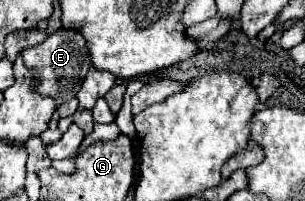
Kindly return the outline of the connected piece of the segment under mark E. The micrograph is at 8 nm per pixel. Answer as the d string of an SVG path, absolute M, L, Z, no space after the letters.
M59 29L57 33L47 37L41 45L25 49L21 53L21 57L23 57L23 63L27 65L27 69L35 71L35 75L33 75L35 81L37 81L35 91L39 95L53 97L57 107L77 95L77 91L81 89L81 83L85 81L85 75L91 67L89 65L89 53L85 49L85 39L81 37L79 31Z

